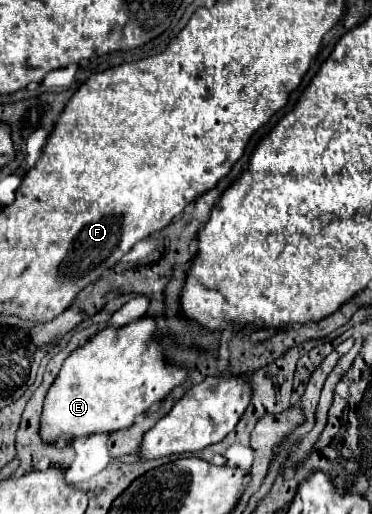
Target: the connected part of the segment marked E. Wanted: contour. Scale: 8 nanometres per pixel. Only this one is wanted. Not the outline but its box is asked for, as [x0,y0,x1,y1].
[39,317,187,443]

